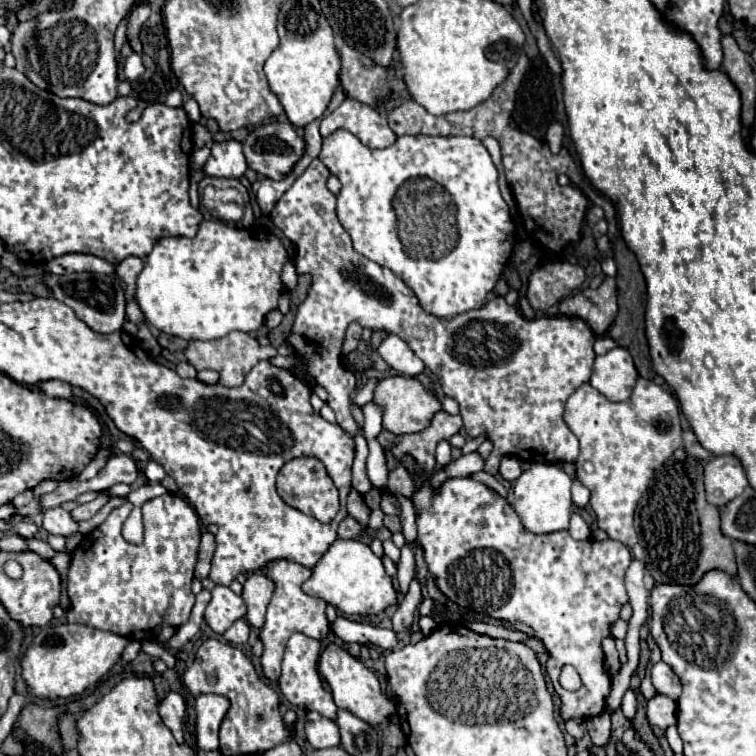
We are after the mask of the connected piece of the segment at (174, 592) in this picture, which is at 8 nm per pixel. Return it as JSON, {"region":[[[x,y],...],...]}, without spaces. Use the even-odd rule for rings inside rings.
{"region":[[[165,493],[143,503],[143,543],[133,545],[121,537],[123,521],[131,509],[131,503],[113,509],[71,553],[67,581],[71,609],[67,611],[67,621],[111,631],[135,641],[151,641],[159,635],[161,625],[179,627],[191,615],[195,603],[191,579],[201,529],[191,505],[179,495]]]}

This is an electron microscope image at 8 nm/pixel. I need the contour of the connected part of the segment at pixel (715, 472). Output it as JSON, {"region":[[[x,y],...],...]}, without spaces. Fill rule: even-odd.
{"region":[[[735,455],[713,457],[705,463],[705,493],[707,501],[715,507],[723,507],[735,499],[747,487],[745,471]]]}

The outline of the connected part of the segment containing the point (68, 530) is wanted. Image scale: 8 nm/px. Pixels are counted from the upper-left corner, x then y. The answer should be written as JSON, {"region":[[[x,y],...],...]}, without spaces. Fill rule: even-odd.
{"region":[[[60,506],[55,509],[47,509],[43,513],[43,527],[51,535],[61,535],[61,537],[75,535],[78,531],[78,523],[72,519],[68,511]]]}

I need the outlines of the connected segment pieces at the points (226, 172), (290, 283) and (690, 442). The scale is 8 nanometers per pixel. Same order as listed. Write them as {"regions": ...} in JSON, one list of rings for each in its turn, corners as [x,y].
{"regions":[[[[235,139],[215,141],[211,145],[211,155],[203,167],[209,177],[233,177],[239,179],[247,169],[241,143]]],[[[287,261],[283,265],[283,273],[281,273],[281,281],[287,283],[287,289],[293,289],[297,285],[297,273],[295,273],[295,265],[291,261]]],[[[683,431],[683,443],[685,443],[685,451],[691,457],[695,457],[699,461],[707,461],[711,457],[711,453],[699,445],[699,441],[697,441],[697,437],[695,437],[693,431]]]]}

